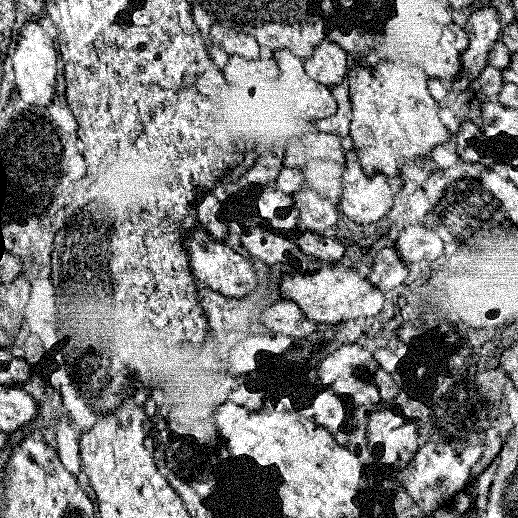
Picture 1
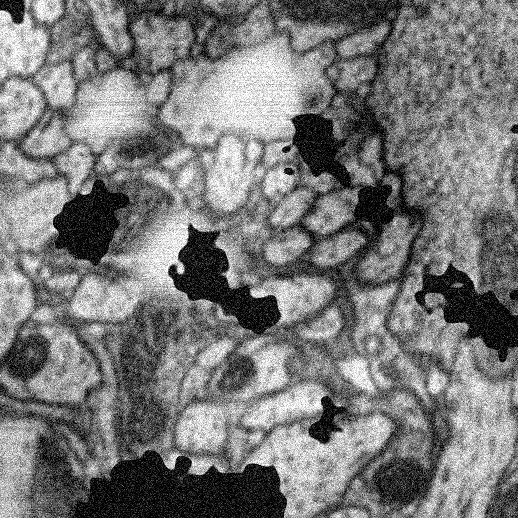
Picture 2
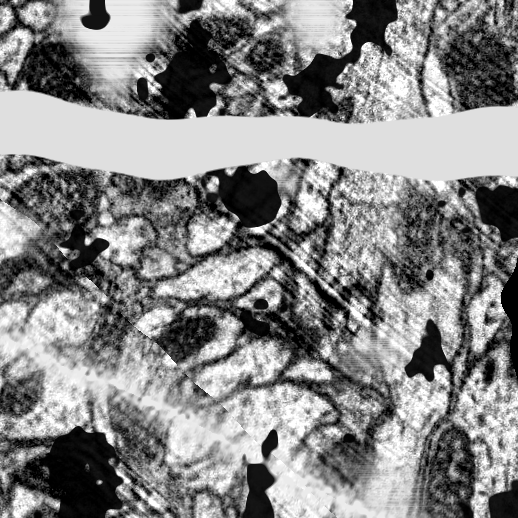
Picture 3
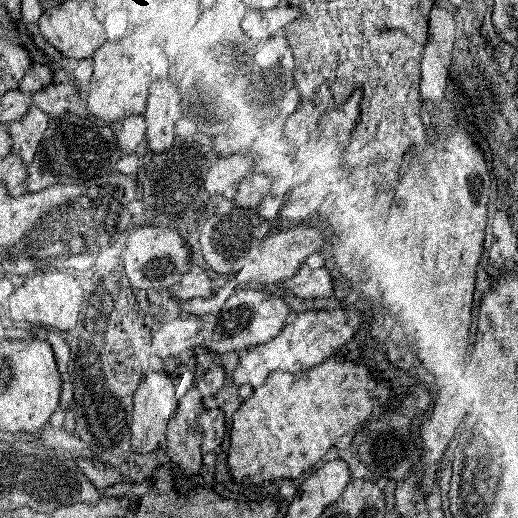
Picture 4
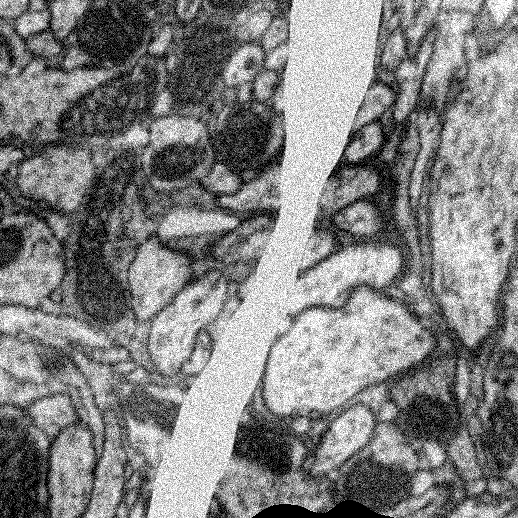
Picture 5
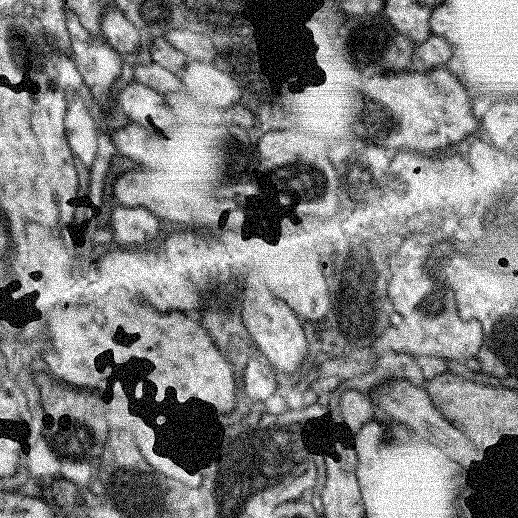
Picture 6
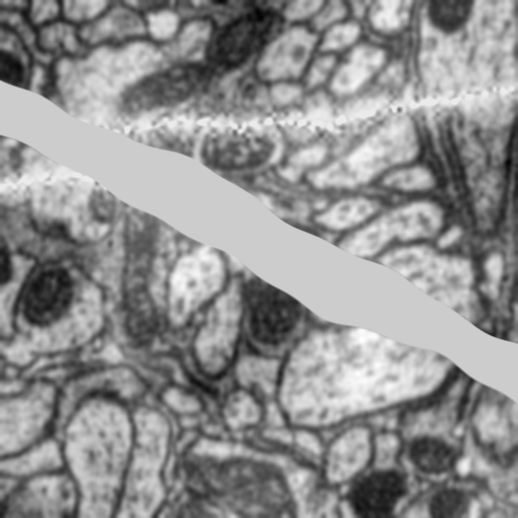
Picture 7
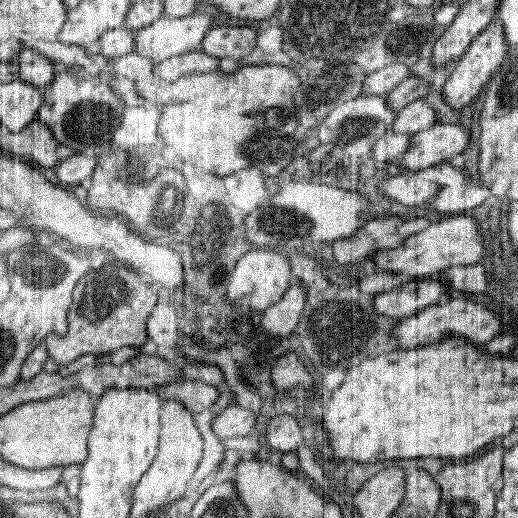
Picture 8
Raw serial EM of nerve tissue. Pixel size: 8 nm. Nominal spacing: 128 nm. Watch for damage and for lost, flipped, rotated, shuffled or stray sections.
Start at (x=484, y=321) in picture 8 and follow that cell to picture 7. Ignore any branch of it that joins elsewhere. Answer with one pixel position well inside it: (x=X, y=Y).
(x=407, y=221)

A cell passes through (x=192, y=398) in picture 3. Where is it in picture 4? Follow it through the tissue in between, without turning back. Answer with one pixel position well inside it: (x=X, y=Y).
(x=251, y=318)

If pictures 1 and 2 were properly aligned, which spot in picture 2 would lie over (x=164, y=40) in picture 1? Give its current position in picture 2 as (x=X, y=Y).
(x=427, y=49)

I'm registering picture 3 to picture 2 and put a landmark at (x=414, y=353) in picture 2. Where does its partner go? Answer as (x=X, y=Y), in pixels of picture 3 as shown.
(x=337, y=326)

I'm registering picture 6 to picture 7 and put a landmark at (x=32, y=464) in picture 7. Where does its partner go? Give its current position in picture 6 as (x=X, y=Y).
(x=459, y=470)

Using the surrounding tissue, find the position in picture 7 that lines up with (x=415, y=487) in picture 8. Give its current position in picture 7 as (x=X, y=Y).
(x=388, y=440)

